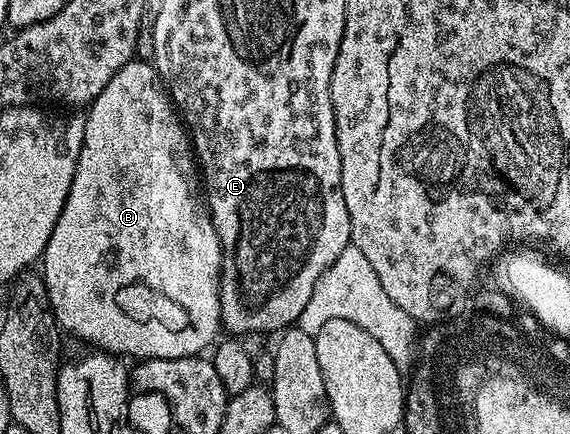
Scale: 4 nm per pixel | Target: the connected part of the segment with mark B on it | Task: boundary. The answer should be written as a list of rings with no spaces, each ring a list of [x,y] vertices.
[[[140,60],[129,62],[123,68],[119,68],[119,72],[115,72],[115,76],[107,84],[107,88],[103,88],[103,92],[99,92],[97,99],[88,107],[87,113],[85,114],[83,148],[79,152],[75,176],[71,180],[71,192],[67,192],[67,200],[63,204],[63,212],[59,212],[59,220],[51,232],[51,240],[47,244],[47,248],[43,255],[43,263],[45,262],[45,270],[43,269],[45,287],[49,293],[49,303],[53,309],[53,314],[57,317],[58,327],[65,332],[70,330],[75,337],[82,338],[85,342],[90,342],[90,344],[93,345],[90,347],[96,348],[98,351],[108,352],[114,356],[126,356],[125,354],[130,354],[133,360],[144,360],[147,358],[191,358],[200,355],[202,352],[208,351],[210,347],[218,341],[219,335],[217,335],[217,333],[222,333],[223,330],[221,325],[221,305],[219,304],[219,288],[221,287],[221,241],[215,232],[212,214],[209,213],[208,209],[206,209],[202,203],[201,206],[197,203],[197,194],[199,198],[199,178],[195,173],[195,158],[191,153],[191,139],[165,86],[161,83],[160,76],[157,75],[156,66],[149,60],[145,60],[145,62],[140,62]]]

